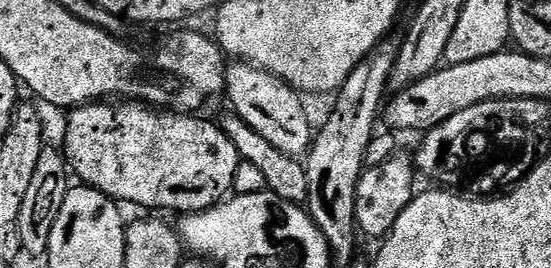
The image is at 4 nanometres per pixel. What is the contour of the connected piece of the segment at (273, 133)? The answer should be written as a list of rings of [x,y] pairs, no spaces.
[[[237,60],[226,69],[225,91],[227,93],[227,99],[229,98],[230,104],[233,105],[230,106],[232,113],[237,114],[247,125],[250,125],[255,132],[259,132],[259,135],[269,140],[279,152],[289,154],[295,159],[300,159],[302,156],[308,155],[311,145],[309,114],[305,111],[304,104],[301,103],[301,101],[303,101],[302,95],[294,90],[293,87],[288,86],[282,78],[276,78],[273,74],[259,69],[258,66],[250,66],[248,62]]]

